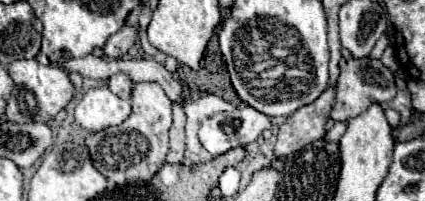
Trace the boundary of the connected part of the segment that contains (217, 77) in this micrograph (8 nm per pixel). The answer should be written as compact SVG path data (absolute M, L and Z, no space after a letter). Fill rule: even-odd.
M214 35L208 41L206 55L202 59L200 69L192 71L190 67L180 65L178 67L178 77L180 77L180 81L184 81L192 89L214 93L214 95L222 97L224 101L240 105L242 101L240 101L240 97L236 95L236 91L234 91L234 87L230 83L230 77L228 77L228 71L226 71L226 63L224 63L222 55L216 55L216 53L220 53L220 47L218 47L218 37Z

